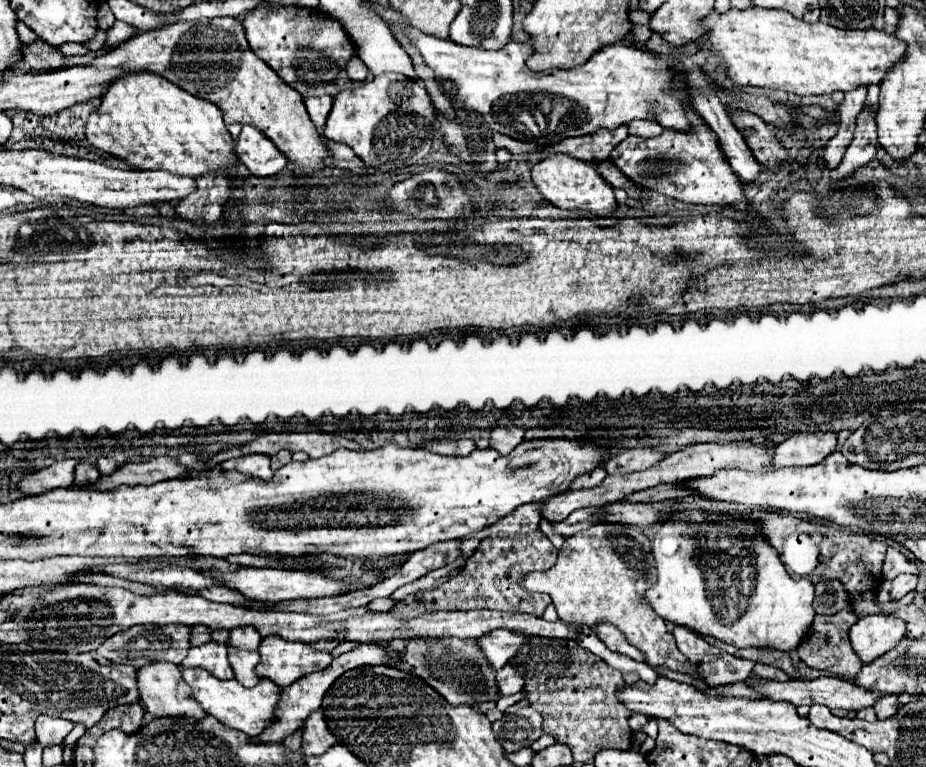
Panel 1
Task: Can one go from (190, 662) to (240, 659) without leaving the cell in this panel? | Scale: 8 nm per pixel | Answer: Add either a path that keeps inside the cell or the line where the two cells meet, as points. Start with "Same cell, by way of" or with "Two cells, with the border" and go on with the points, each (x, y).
Two cells, with the border (227, 646), (228, 660), (232, 665), (232, 670), (235, 679)

